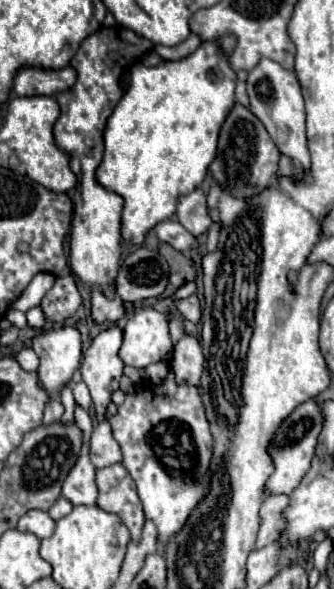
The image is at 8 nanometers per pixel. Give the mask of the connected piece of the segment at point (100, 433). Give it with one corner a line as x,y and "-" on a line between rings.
108,421
96,425
94,431
92,431
92,437
90,437
90,461
98,469
122,461
122,453
118,449
118,443
112,437
112,429
110,429

